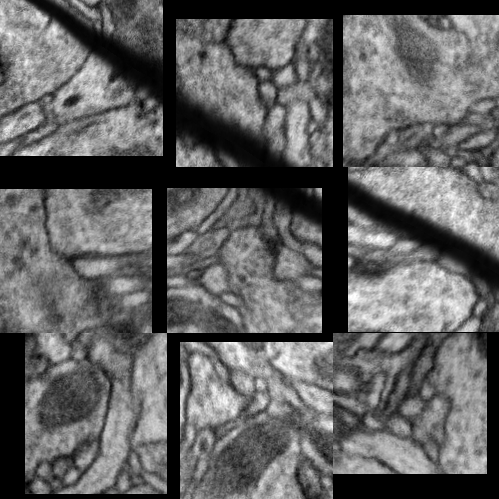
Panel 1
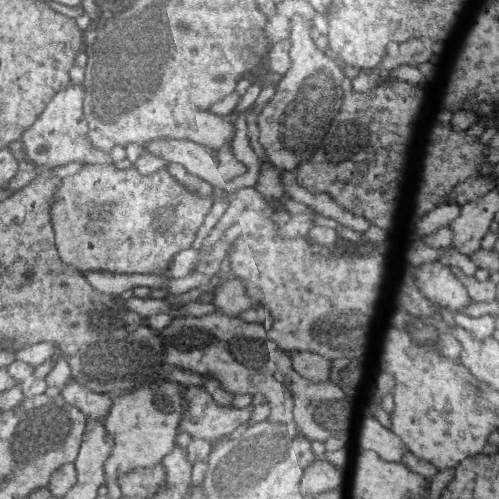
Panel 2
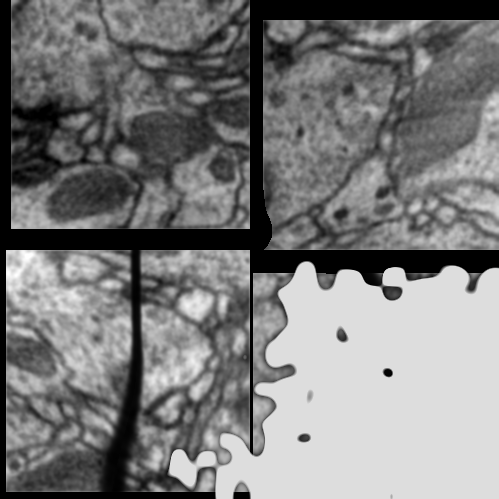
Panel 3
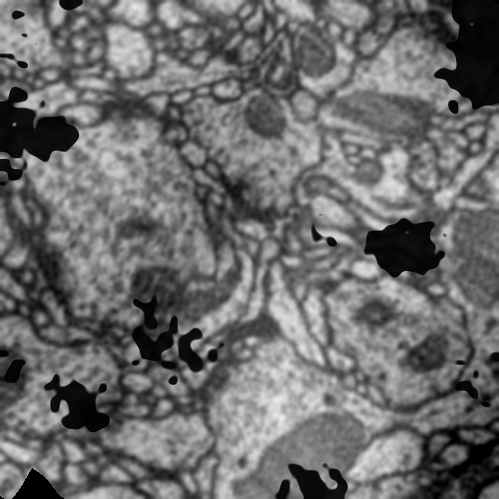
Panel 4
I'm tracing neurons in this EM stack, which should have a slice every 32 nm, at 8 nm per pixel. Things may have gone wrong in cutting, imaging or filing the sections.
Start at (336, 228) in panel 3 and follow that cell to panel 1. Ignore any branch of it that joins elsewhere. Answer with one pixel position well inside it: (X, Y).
(96, 87)

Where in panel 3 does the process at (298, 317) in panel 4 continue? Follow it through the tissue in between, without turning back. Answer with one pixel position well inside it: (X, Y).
(469, 196)

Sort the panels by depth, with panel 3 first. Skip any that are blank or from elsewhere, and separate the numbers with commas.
3, 1, 2, 4

